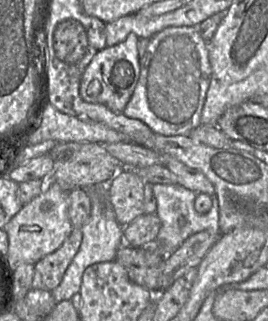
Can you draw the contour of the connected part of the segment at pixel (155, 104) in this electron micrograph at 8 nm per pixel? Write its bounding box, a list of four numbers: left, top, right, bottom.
[122,26,211,135]

